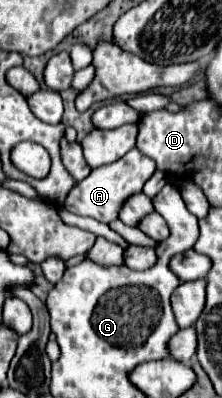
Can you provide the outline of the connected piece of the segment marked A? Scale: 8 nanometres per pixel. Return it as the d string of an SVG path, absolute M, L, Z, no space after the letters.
M132 149L122 159L114 161L110 165L94 169L84 181L76 183L72 187L72 191L68 193L68 197L64 201L64 207L70 213L86 215L86 217L94 217L94 219L98 219L102 223L110 223L110 221L114 221L118 217L118 209L120 209L122 201L126 201L126 197L142 191L144 183L150 179L150 175L154 171L156 171L154 161L150 161L150 157L142 155L138 149Z

